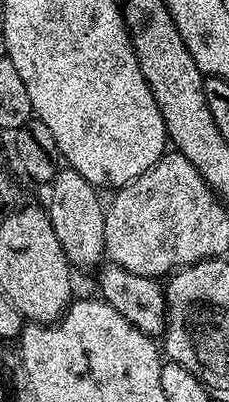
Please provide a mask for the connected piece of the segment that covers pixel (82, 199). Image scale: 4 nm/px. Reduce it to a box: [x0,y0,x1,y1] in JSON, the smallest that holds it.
[46,167,106,268]

